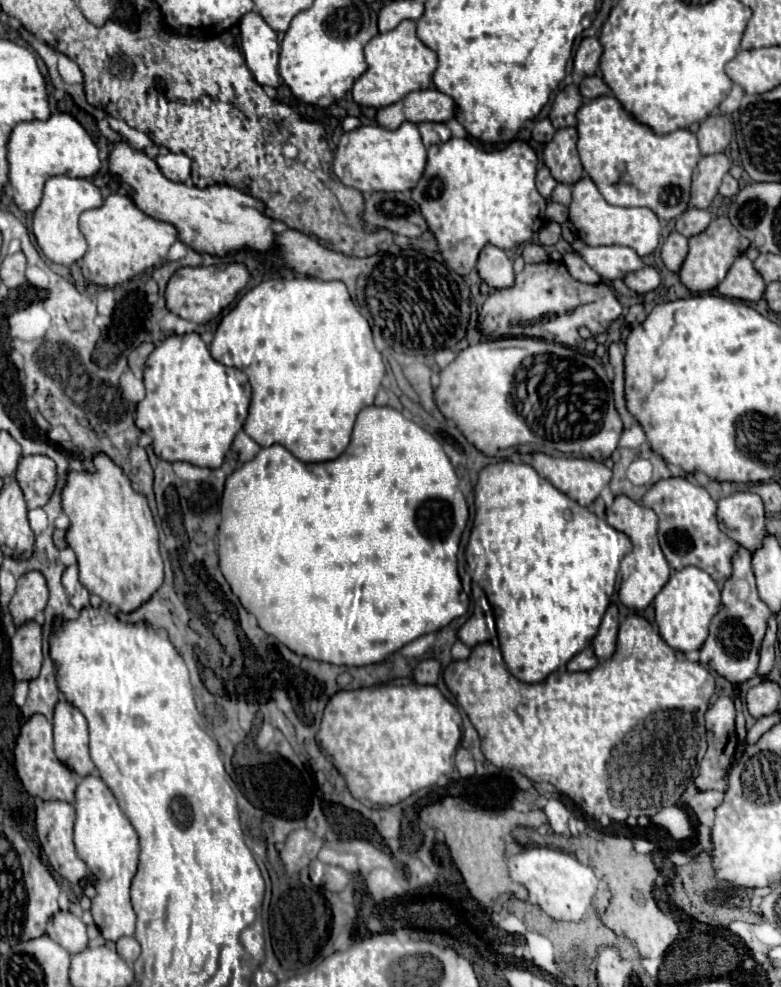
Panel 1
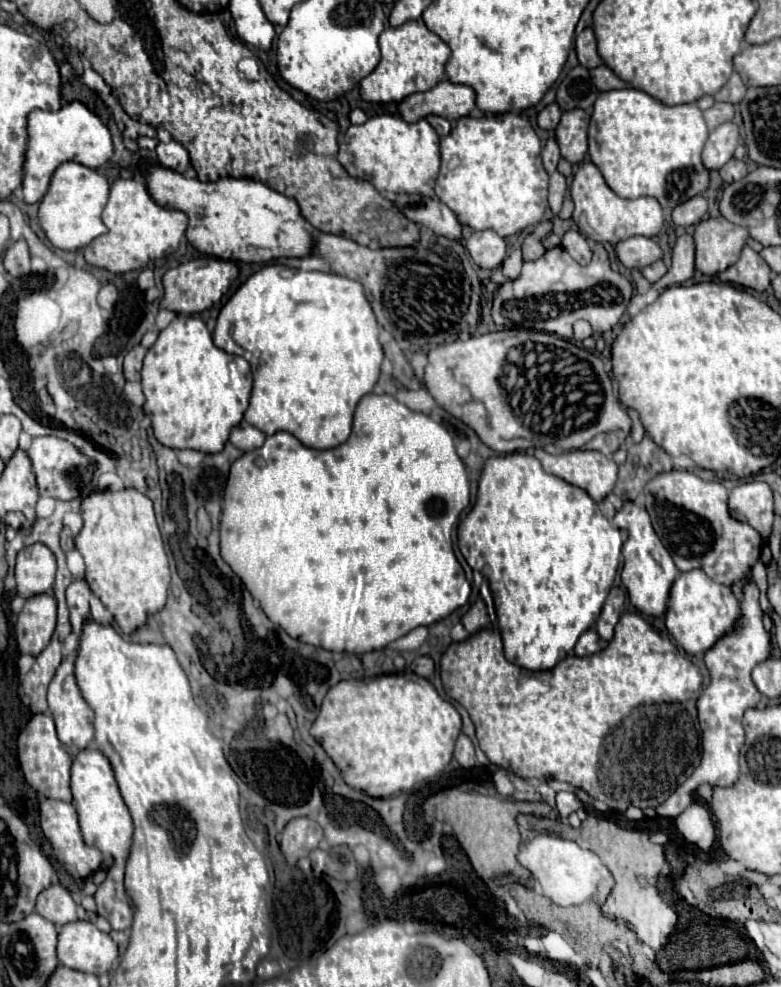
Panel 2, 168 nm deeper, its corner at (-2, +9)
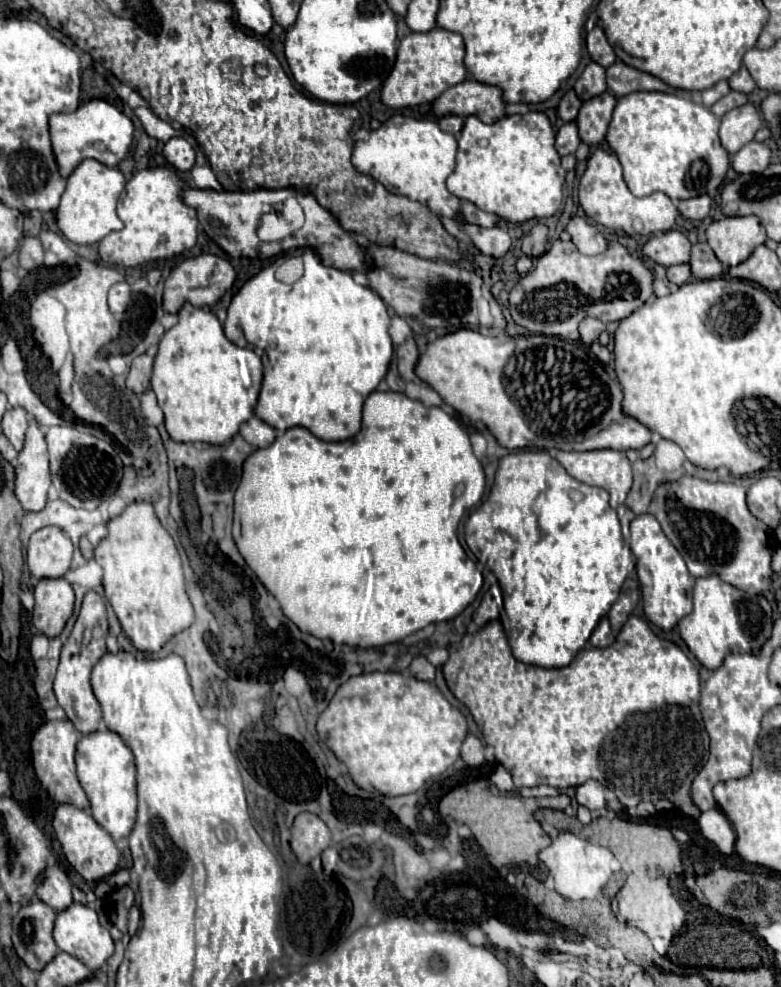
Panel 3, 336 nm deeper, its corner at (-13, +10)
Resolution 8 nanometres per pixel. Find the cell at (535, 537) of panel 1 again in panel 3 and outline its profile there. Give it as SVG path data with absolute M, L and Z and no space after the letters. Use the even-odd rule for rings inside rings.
M519 450L519 452L511 452L505 458L501 458L497 474L495 474L495 486L489 494L489 498L469 514L469 518L465 520L463 526L463 534L465 534L465 542L471 548L473 554L481 554L487 552L489 558L489 568L491 572L497 576L499 586L503 590L503 612L509 619L510 623L504 623L506 634L509 641L509 646L513 650L513 656L519 662L525 664L535 664L535 666L543 666L543 668L561 668L567 666L575 654L587 644L593 628L597 626L597 622L609 612L609 606L617 600L617 594L627 578L627 574L635 568L633 562L633 554L629 550L629 546L625 544L623 536L621 536L621 526L619 526L619 518L617 512L609 506L609 492L597 486L587 486L571 476L567 476L567 472L559 466L559 462L543 452L543 450Z

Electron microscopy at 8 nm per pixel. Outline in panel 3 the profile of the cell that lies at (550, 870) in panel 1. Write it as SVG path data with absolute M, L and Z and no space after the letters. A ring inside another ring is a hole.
M561 832L551 846L547 846L545 850L541 850L539 860L545 862L545 866L549 868L553 880L555 880L555 890L569 898L569 900L587 900L587 898L595 898L597 894L601 894L603 886L607 884L607 880L611 878L613 870L611 870L611 860L613 854L609 848L591 844L571 832Z

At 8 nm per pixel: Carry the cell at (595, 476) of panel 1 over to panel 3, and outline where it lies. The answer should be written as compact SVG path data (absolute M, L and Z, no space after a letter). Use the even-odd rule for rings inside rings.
M591 450L591 452L559 452L557 460L563 468L583 484L605 488L611 494L611 506L625 502L633 484L631 462L625 452Z

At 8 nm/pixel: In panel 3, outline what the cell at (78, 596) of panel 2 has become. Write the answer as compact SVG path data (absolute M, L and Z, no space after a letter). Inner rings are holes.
M87 592L83 598L83 606L81 612L77 616L77 622L73 626L73 632L69 634L67 642L61 648L61 656L59 656L59 668L57 668L57 676L55 676L55 696L59 706L67 712L67 718L73 722L73 726L81 732L93 732L101 726L101 706L93 694L91 688L91 670L93 666L99 662L99 658L107 652L105 646L105 638L109 632L109 624L107 624L107 610L105 610L105 602L97 592Z

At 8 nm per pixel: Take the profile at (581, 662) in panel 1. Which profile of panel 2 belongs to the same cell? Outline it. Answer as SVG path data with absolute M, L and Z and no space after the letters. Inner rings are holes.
M590 629L590 631L586 631L586 633L578 639L578 643L576 643L576 647L574 647L574 655L578 655L578 657L588 657L588 655L598 653L600 649L602 649L602 643L600 643L600 639L598 639L598 633L596 633L594 629Z

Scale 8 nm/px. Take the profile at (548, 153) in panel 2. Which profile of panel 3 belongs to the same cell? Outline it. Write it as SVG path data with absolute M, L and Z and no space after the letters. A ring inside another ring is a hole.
M567 122L559 128L557 132L557 152L561 156L567 156L567 154L575 154L577 146L581 144L581 138L577 134L577 124L575 122Z

